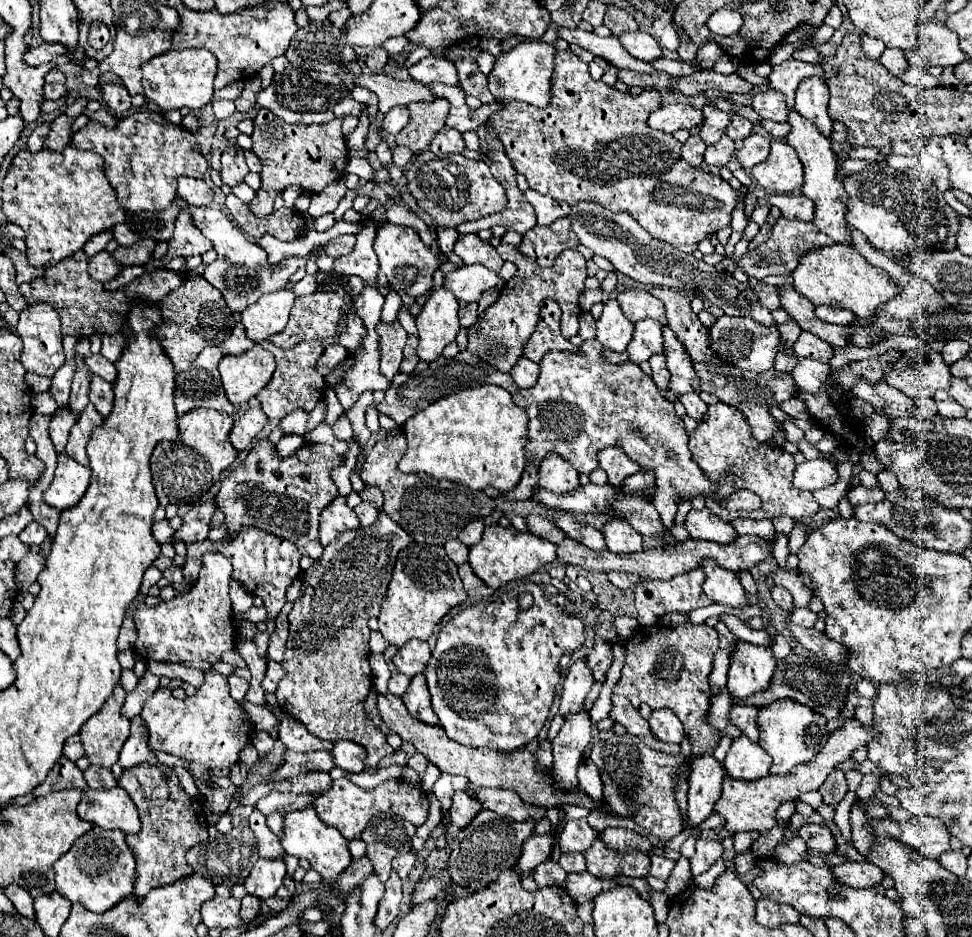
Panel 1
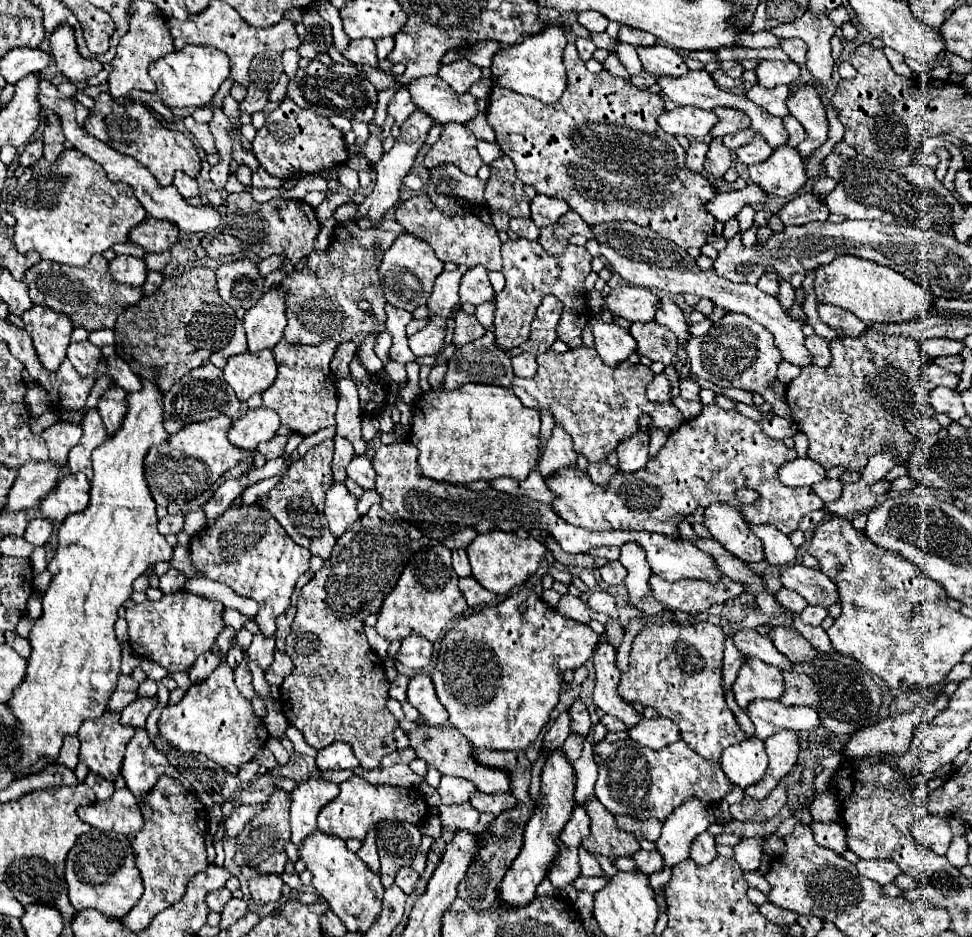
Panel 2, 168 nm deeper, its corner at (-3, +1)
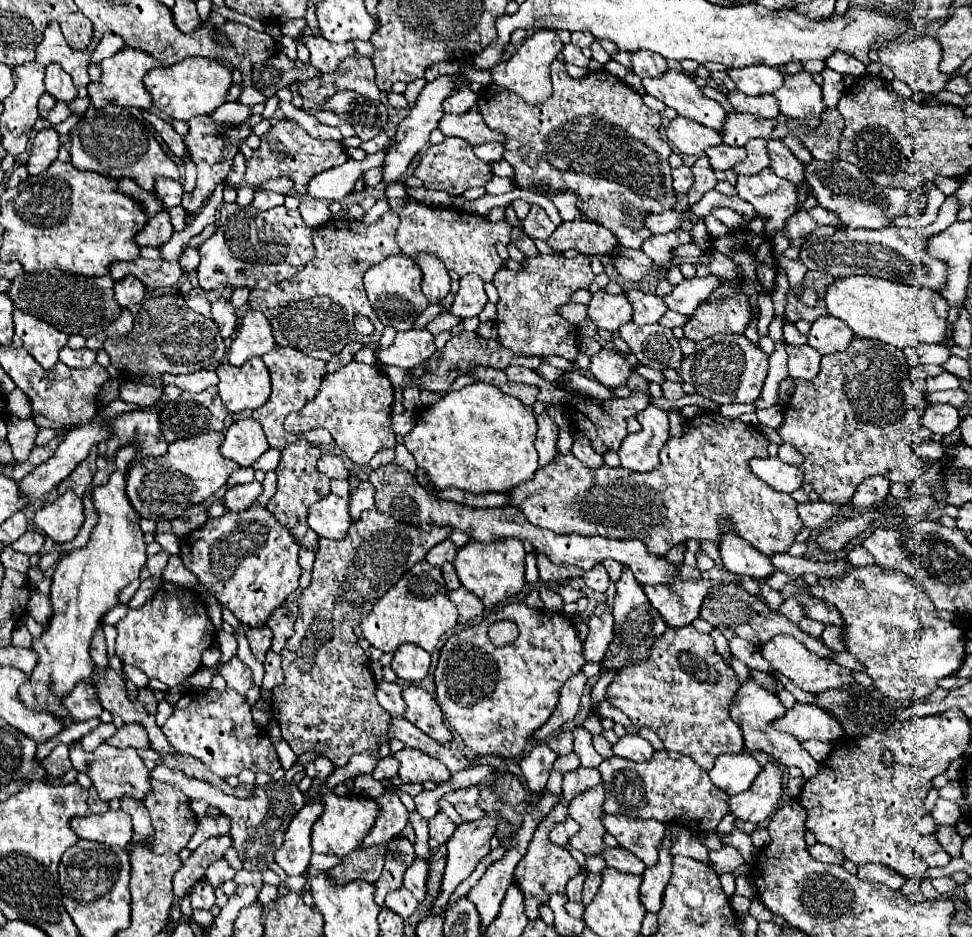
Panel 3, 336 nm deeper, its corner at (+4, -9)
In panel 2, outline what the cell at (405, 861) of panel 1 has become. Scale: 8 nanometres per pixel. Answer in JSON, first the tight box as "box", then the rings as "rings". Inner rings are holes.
{"box":[395,868,419,894],"rings":[[[401,868],[395,876],[395,884],[405,892],[405,894],[411,894],[415,892],[415,884],[419,880],[419,874],[413,870],[413,868]]]}

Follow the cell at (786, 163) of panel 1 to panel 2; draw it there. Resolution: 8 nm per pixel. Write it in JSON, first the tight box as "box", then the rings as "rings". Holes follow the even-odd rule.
{"box":[749,146,807,198],"rings":[[[781,146],[769,160],[749,166],[749,178],[767,194],[787,198],[807,182],[801,154],[791,146]]]}

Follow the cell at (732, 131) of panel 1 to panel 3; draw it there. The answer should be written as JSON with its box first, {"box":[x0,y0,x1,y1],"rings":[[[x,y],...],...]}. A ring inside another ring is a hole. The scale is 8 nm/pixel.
{"box":[706,144,746,170],"rings":[[[718,144],[718,146],[708,148],[706,156],[710,158],[710,164],[716,170],[728,170],[734,164],[738,164],[740,160],[744,160],[746,152],[744,152],[744,148],[732,148],[732,146],[726,146],[726,144]]]}

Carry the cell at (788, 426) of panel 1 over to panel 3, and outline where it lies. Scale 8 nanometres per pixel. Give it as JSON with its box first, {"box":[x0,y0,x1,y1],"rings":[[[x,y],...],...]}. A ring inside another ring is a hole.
{"box":[680,334,768,404],"rings":[[[712,334],[696,344],[694,354],[682,360],[680,376],[684,382],[692,384],[698,394],[718,402],[718,404],[754,404],[754,400],[760,396],[764,380],[768,376],[768,354],[760,350],[758,344],[750,342],[744,334]]]}

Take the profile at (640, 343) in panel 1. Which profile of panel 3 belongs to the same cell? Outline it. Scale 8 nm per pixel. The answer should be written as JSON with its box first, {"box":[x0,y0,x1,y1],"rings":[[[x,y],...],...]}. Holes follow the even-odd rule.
{"box":[618,322,682,370],"rings":[[[628,322],[618,332],[640,364],[654,370],[680,368],[682,352],[670,328],[660,324],[636,326],[634,322]]]}

